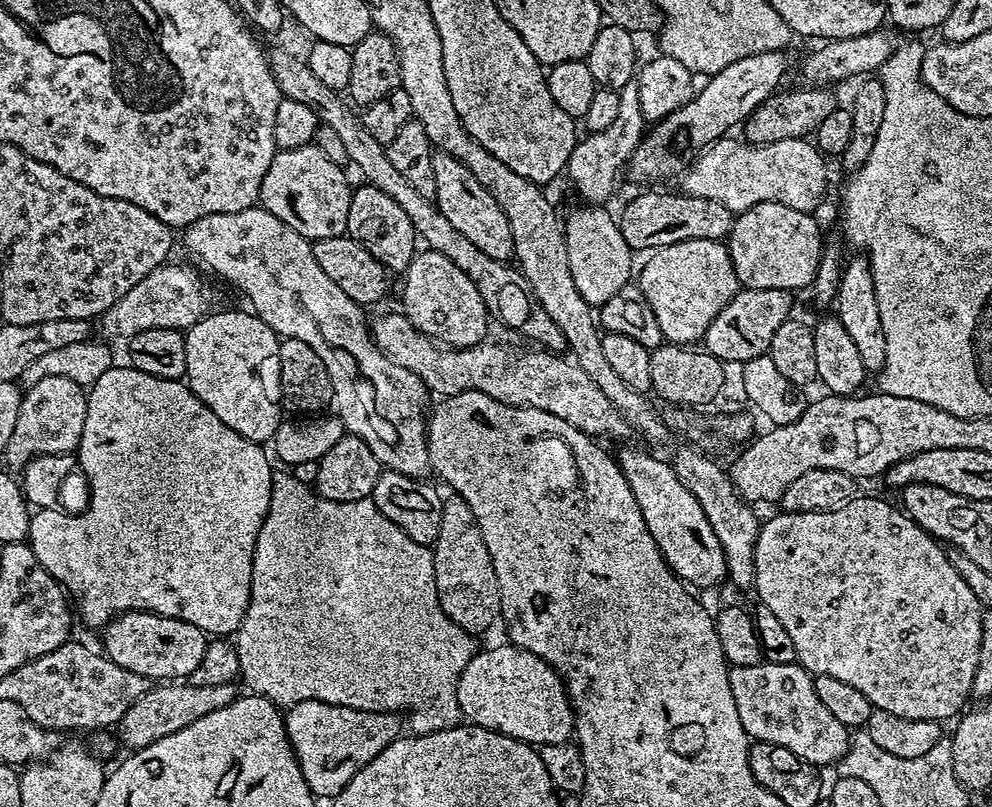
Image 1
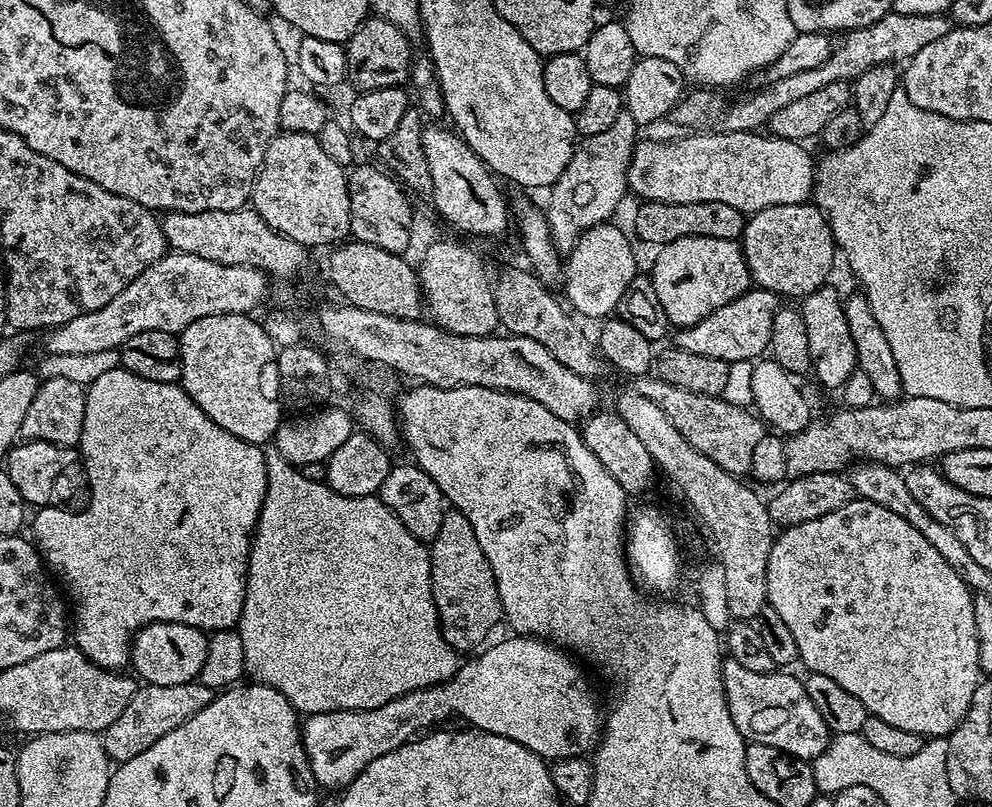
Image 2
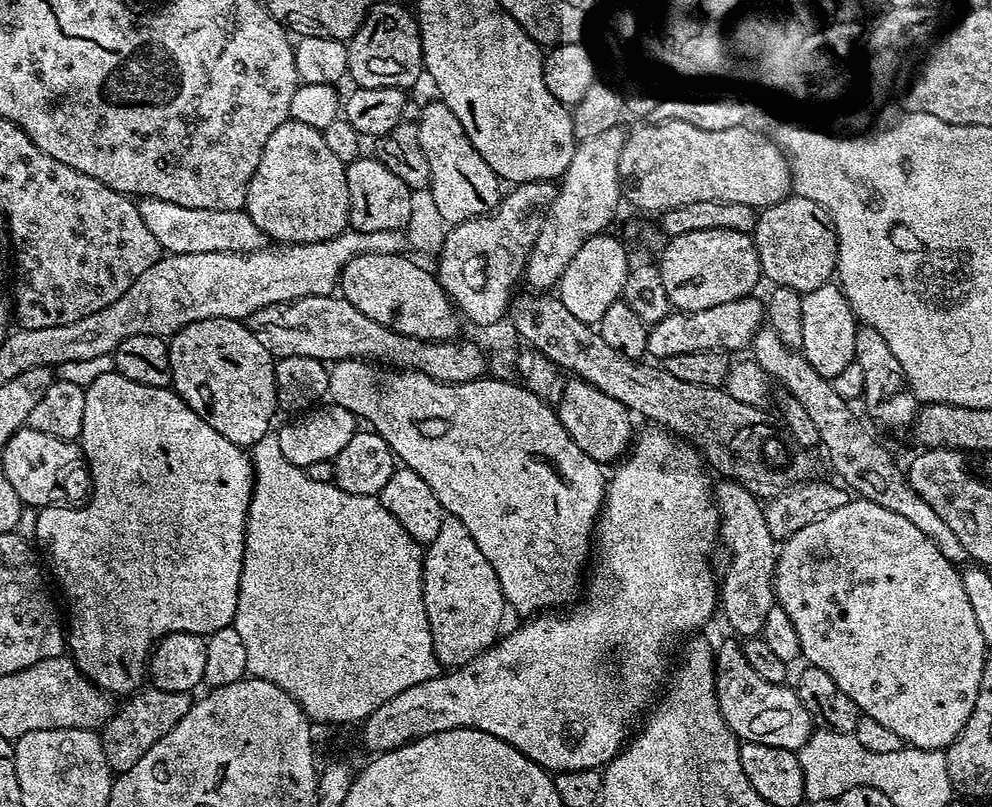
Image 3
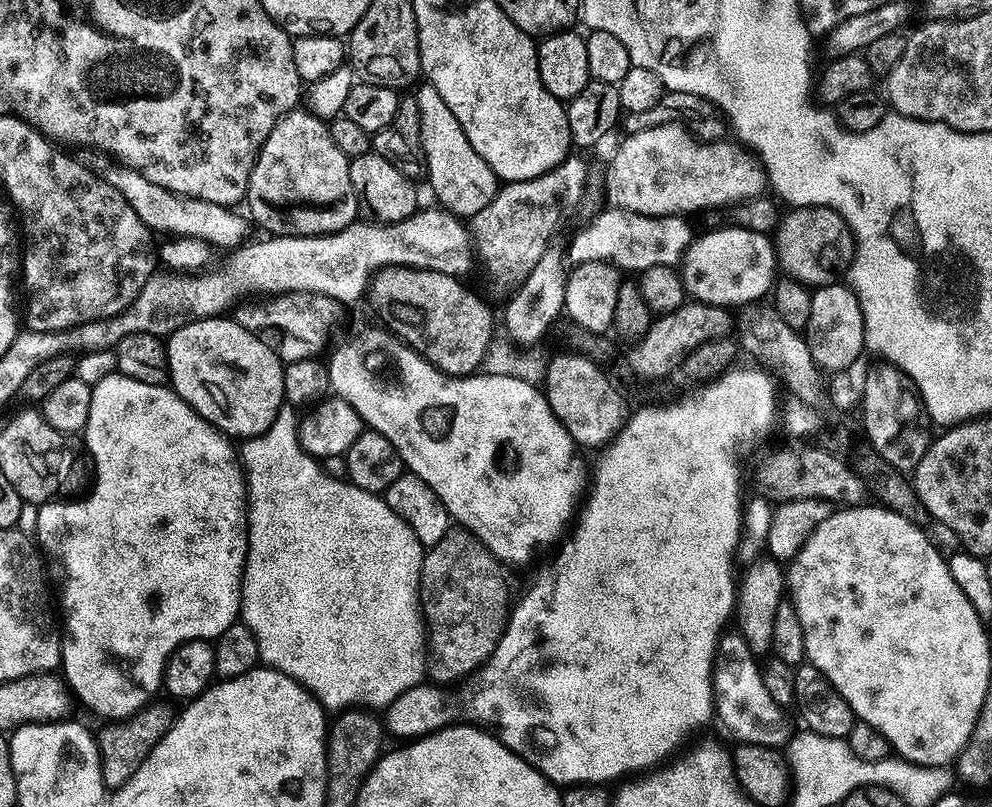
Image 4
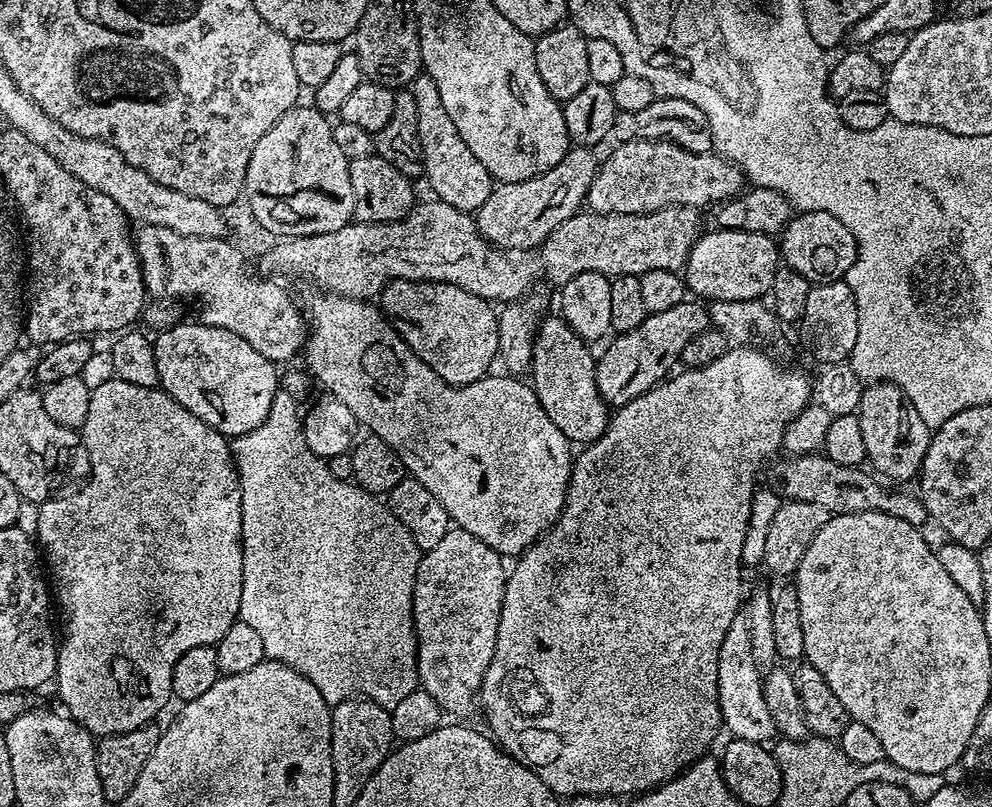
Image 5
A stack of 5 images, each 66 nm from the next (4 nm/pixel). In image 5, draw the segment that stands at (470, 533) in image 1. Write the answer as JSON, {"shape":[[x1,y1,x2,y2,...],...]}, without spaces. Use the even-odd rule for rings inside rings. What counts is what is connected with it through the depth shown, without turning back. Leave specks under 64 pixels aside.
{"shape":[[449,527,446,538,434,546,434,550,423,553,416,571,414,594,412,595,412,625,416,627,416,669,420,675,419,687,428,692,440,708,441,713,453,712,453,717,464,718,477,711,480,684,494,658,494,646,498,638,500,611,504,597,506,564,482,538,474,538,466,530]]}

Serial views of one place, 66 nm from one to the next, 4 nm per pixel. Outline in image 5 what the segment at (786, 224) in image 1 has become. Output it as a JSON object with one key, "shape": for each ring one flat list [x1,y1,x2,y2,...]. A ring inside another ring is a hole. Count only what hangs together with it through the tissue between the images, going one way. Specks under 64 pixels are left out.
{"shape":[[797,211,778,237,778,251,783,263,802,274,802,278,812,281,813,285,828,284,831,280,844,280,847,277,850,266,856,261,856,239,838,218,834,218,834,214]]}

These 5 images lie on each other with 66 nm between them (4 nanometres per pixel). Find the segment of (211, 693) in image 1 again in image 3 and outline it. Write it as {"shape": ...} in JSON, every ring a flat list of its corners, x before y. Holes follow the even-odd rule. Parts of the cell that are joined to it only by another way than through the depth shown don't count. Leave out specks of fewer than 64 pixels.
{"shape":[[155,686,145,687,125,700,128,701,113,711,112,717,98,732,102,754,106,754,106,762,116,774,130,770,130,766,134,766,134,762,138,762,138,758,142,758,142,754,154,746,154,742,170,734,170,730,174,730,174,726,186,718,194,703,193,697,187,692,171,692]]}

